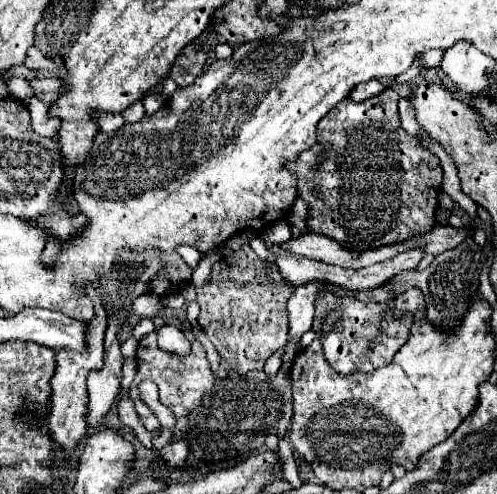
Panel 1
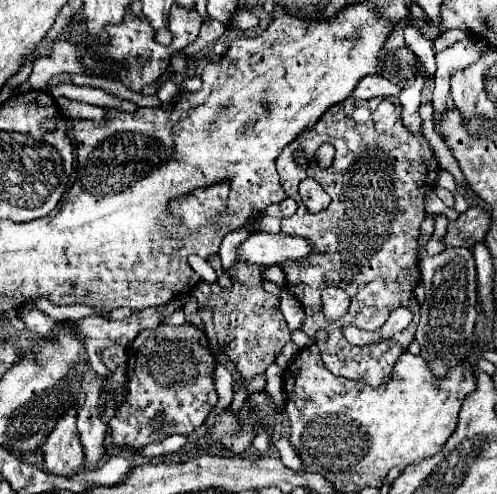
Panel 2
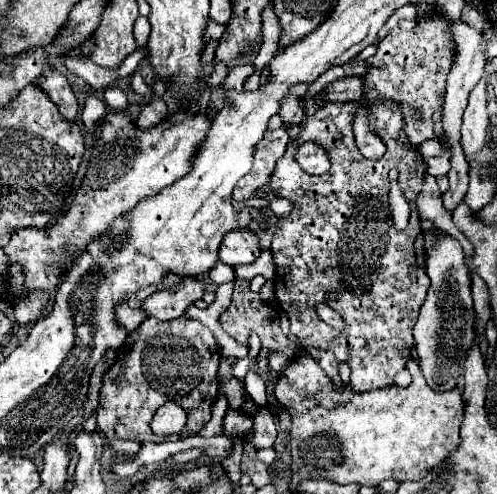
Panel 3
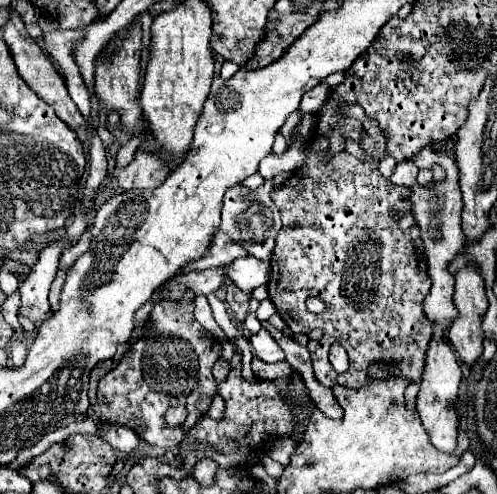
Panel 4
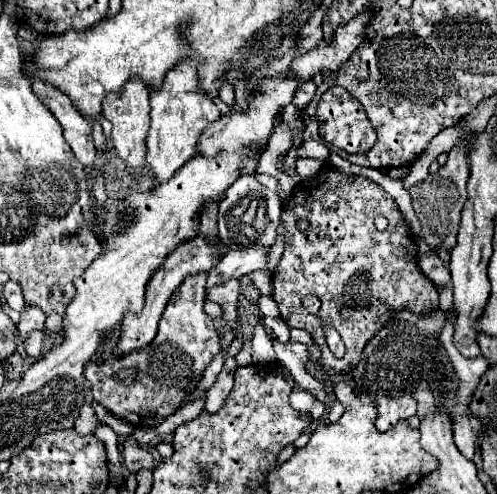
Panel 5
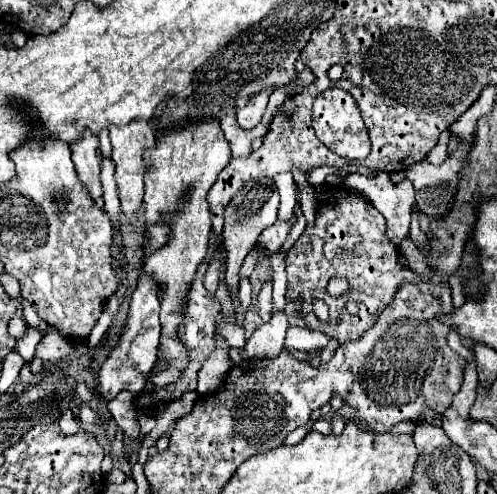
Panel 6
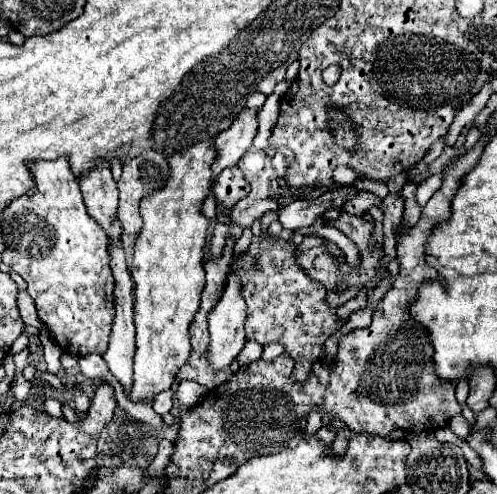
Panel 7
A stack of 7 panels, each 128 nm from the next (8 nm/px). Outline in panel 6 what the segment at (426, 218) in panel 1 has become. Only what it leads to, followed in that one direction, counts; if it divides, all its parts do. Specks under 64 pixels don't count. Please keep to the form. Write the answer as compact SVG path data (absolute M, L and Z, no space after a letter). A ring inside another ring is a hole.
M332 186L326 192L326 200L320 206L320 216L316 218L314 226L308 226L302 236L296 240L292 250L286 256L286 272L288 272L288 290L286 298L302 298L304 300L304 314L306 322L312 330L326 332L330 338L336 338L338 344L358 340L364 334L380 312L392 302L396 290L402 282L416 282L416 274L412 270L404 270L398 266L398 248L388 240L384 216L372 206L372 202L364 196L356 196L356 192L338 190ZM318 256L322 262L318 262ZM334 276L344 276L350 282L350 290L340 296L332 298L326 294L328 280ZM314 300L324 300L330 308L330 320L322 322L312 312ZM354 300L360 306L356 316L346 312L346 304ZM344 312L344 320L342 320Z

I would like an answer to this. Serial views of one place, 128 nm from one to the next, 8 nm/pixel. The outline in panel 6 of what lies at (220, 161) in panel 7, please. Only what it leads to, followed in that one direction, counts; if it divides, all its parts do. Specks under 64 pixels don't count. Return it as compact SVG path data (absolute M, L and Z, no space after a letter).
M272 88L262 90L260 94L252 96L252 100L250 100L244 108L236 110L236 122L238 122L238 126L240 126L240 128L244 128L244 130L252 130L254 126L258 126L258 124L260 124L262 114L264 114L266 104L268 104L270 94L272 94Z

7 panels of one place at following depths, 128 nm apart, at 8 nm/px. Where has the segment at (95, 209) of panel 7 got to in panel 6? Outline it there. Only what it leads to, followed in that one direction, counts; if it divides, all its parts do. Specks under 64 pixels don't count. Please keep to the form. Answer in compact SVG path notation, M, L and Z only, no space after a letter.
M90 132L84 134L84 140L78 140L72 148L72 162L76 166L78 178L92 196L98 208L104 206L102 200L102 184L100 184L100 168L102 168L102 152L98 146L98 138Z

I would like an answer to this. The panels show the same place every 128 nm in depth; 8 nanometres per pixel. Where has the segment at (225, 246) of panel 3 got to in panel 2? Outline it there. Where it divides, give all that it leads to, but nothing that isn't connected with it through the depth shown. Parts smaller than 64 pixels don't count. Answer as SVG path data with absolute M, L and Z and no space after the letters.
M254 232L236 250L236 258L258 266L274 266L284 260L300 260L310 248L304 238L292 238L286 234Z

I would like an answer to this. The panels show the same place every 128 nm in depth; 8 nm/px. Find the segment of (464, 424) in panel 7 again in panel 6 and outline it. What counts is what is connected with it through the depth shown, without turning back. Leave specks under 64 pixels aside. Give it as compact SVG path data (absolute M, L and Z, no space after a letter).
M468 364L464 370L464 384L460 388L460 392L454 396L452 408L458 412L460 418L470 420L468 410L476 400L476 388L478 388L478 378L476 378L476 364Z

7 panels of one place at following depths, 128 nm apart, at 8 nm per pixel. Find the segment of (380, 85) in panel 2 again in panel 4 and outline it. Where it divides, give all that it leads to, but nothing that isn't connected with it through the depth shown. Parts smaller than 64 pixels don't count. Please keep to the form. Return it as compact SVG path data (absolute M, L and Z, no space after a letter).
M318 84L316 88L312 88L308 94L304 94L304 100L300 104L300 110L304 114L314 114L318 112L322 106L324 106L324 100L328 98L328 92L330 88L324 86L324 84Z

